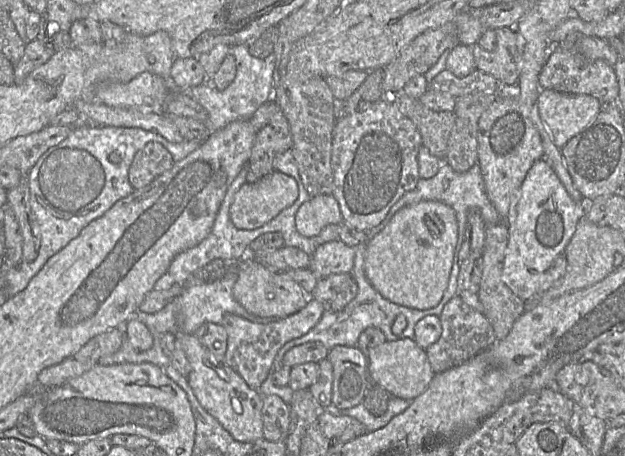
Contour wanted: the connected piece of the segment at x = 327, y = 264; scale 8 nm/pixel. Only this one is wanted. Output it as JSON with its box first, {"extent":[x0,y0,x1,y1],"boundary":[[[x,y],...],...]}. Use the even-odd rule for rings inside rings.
{"extent":[310,240,355,279],"boundary":[[[340,240],[324,243],[311,255],[310,269],[319,279],[333,274],[351,273],[355,249]]]}

